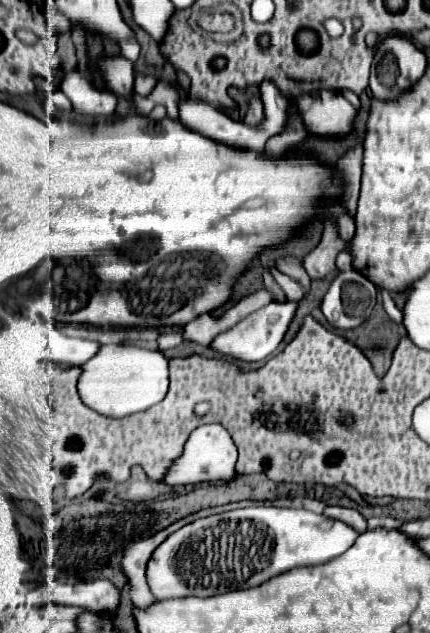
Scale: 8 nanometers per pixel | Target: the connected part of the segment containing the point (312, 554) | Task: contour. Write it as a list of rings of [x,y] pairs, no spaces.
[[[251,506],[243,510],[231,510],[215,516],[207,516],[195,520],[181,530],[173,532],[151,556],[147,564],[147,580],[151,592],[159,600],[167,598],[209,598],[219,596],[233,590],[245,590],[261,586],[263,582],[285,574],[293,568],[303,566],[319,566],[331,562],[335,556],[341,556],[355,542],[359,534],[339,520],[325,518],[321,514],[313,514],[309,510],[295,508],[273,508],[273,506]]]

